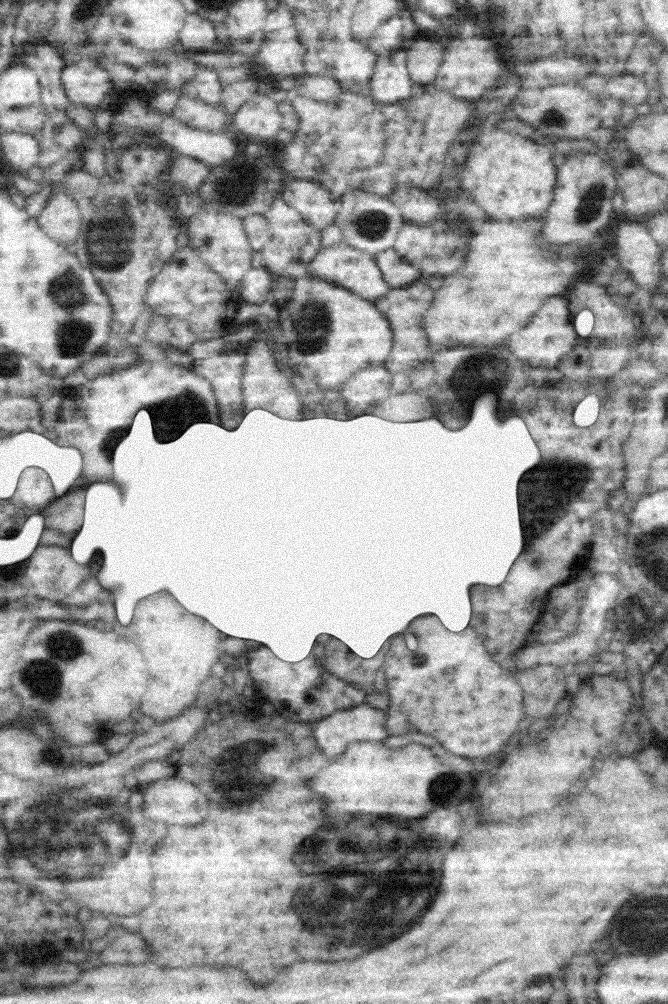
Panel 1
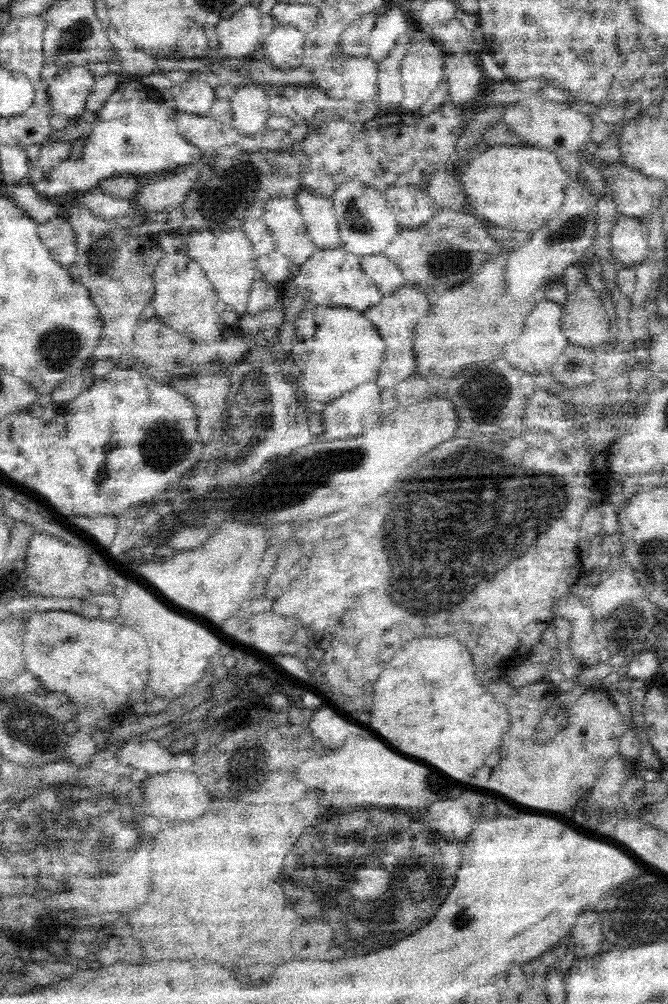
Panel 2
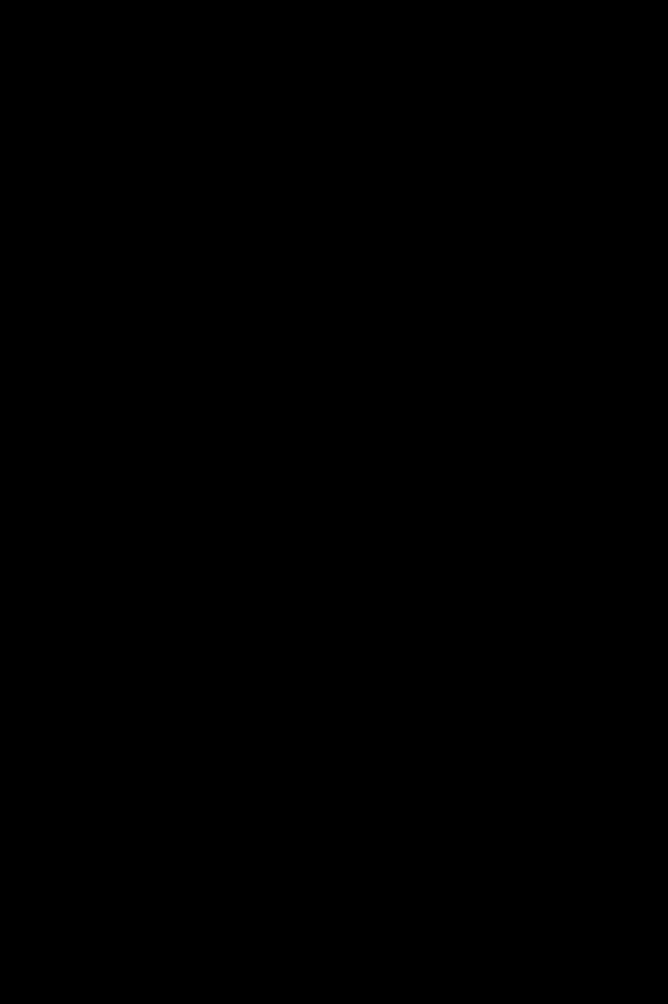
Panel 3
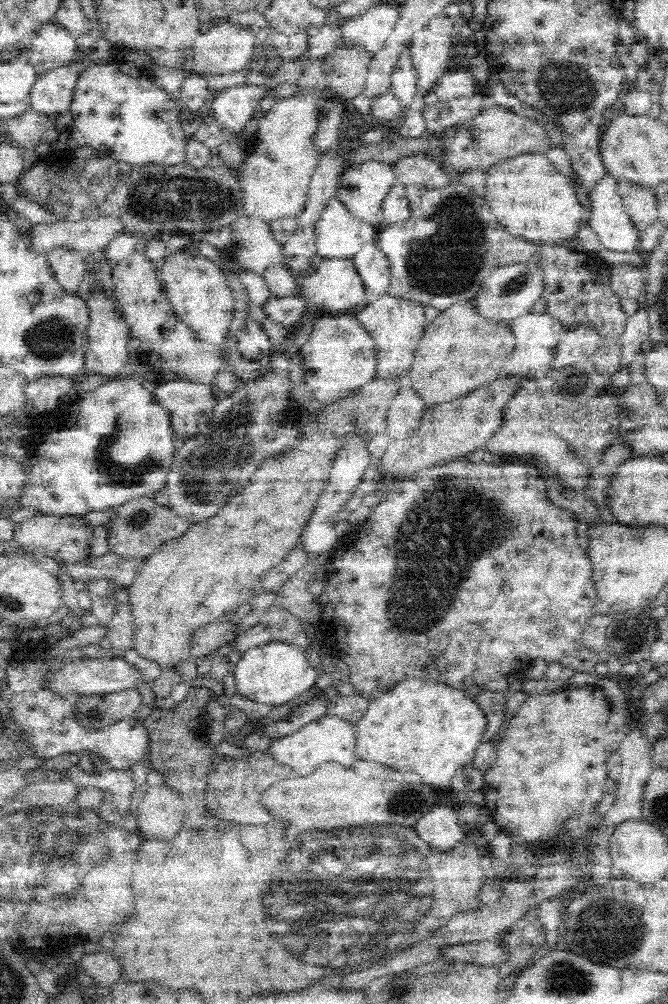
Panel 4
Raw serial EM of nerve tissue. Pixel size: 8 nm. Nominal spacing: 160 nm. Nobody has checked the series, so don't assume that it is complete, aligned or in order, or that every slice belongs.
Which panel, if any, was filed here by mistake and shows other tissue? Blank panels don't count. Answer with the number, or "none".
none

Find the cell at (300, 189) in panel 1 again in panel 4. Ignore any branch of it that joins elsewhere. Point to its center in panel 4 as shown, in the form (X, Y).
(338, 236)

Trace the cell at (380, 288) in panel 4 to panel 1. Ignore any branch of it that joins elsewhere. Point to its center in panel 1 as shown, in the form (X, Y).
(399, 273)

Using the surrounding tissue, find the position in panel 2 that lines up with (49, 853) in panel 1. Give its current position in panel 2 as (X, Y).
(52, 847)

